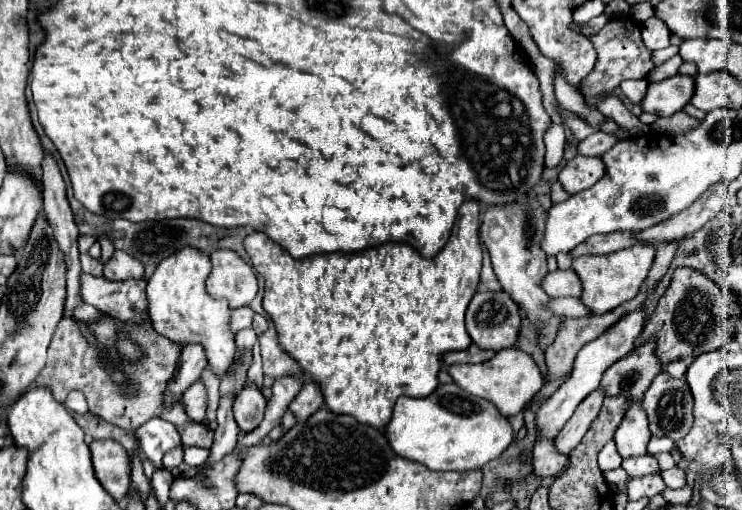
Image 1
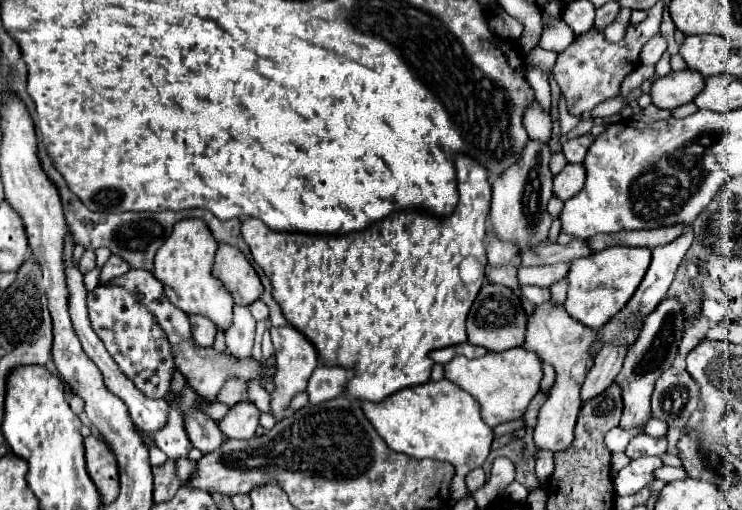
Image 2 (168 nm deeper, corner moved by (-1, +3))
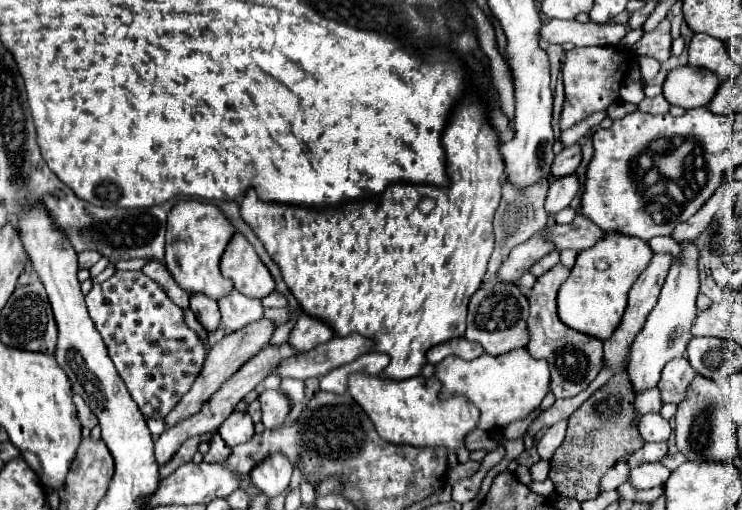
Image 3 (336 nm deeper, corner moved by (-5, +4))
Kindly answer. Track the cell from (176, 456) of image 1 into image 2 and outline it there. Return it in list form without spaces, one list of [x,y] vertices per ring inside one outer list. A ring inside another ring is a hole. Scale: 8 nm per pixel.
[[[179,400],[169,402],[169,422],[165,428],[161,428],[153,436],[157,448],[163,450],[167,454],[167,458],[171,458],[171,460],[187,456],[189,450],[193,448],[187,438],[187,432],[183,428],[183,420],[181,420],[181,412],[179,412],[177,404],[179,404]]]

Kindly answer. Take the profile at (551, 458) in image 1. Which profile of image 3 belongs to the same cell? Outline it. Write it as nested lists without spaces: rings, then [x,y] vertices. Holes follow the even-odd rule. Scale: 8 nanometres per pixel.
[[[557,263],[553,269],[537,277],[531,293],[529,293],[529,305],[531,315],[527,319],[531,341],[527,345],[527,351],[537,357],[545,359],[551,369],[551,391],[557,399],[565,399],[571,395],[581,393],[601,371],[603,367],[603,343],[595,337],[589,337],[585,333],[579,333],[575,329],[569,329],[565,323],[557,317],[557,291],[561,283],[569,277],[569,269],[561,263]]]

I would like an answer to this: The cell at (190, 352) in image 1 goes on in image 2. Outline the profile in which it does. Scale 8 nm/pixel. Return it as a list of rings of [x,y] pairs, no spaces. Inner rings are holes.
[[[193,316],[191,318],[191,334],[197,346],[209,348],[213,346],[217,328],[213,328],[213,322],[209,322],[209,318],[201,318],[201,316]]]

